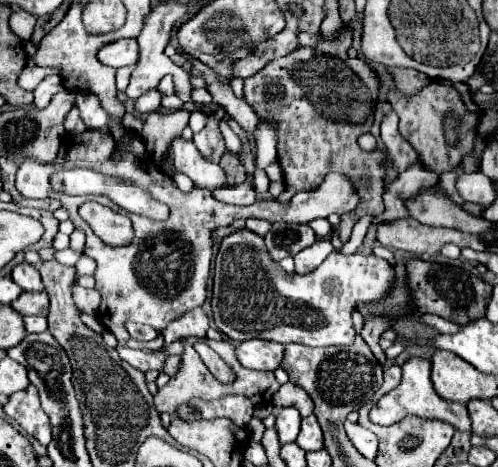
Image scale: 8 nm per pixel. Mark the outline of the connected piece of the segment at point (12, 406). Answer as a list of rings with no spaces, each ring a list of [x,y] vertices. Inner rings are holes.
[[[32,384],[8,398],[8,402],[4,404],[4,414],[16,420],[42,446],[48,446],[48,442],[52,440],[52,428],[48,426],[48,416],[40,408],[38,390]]]

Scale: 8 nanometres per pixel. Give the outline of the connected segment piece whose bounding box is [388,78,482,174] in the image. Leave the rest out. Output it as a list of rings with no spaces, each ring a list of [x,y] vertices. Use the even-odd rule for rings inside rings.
[[[430,80],[428,86],[418,90],[416,94],[408,96],[402,94],[398,88],[392,88],[388,92],[388,102],[400,116],[400,134],[412,144],[412,148],[418,152],[422,168],[430,170],[434,174],[444,174],[450,170],[456,170],[462,162],[464,156],[468,156],[474,148],[474,142],[478,138],[478,126],[480,126],[480,108],[472,100],[472,90],[468,88],[466,82],[448,82],[448,80]],[[448,110],[454,110],[462,124],[460,124],[460,134],[462,140],[458,146],[444,146],[444,132],[442,132],[442,114]],[[446,148],[446,150],[444,150]]]

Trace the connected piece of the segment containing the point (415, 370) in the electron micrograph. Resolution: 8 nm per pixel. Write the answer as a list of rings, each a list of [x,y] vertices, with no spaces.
[[[412,356],[412,358],[408,358],[402,364],[402,382],[394,390],[390,390],[388,394],[384,394],[378,400],[378,404],[370,410],[372,422],[382,424],[382,426],[396,424],[396,422],[400,422],[406,416],[436,418],[436,420],[452,424],[460,432],[470,432],[470,418],[468,418],[466,404],[448,402],[442,396],[438,396],[438,392],[432,386],[432,380],[430,380],[430,360],[424,360],[424,358],[418,358],[418,356]]]

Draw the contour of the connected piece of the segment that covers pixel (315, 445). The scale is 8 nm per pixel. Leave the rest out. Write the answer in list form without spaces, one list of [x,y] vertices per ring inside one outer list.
[[[310,414],[308,418],[302,420],[302,428],[296,438],[296,444],[300,444],[304,450],[322,450],[324,448],[322,430],[320,430],[320,424],[314,414]]]

